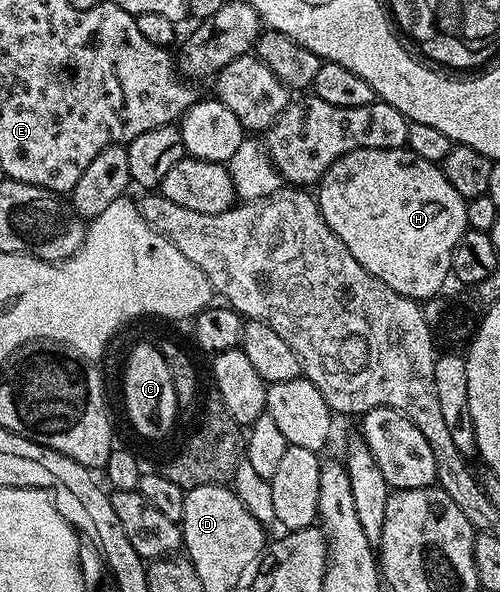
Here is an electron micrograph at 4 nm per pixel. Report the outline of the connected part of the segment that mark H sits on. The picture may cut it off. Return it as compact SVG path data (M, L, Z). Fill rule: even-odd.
M406 146L353 150L329 166L317 185L317 199L329 230L345 242L349 254L369 274L410 300L426 302L440 295L443 283L451 276L453 250L468 230L467 201L453 190L440 165L417 158Z

